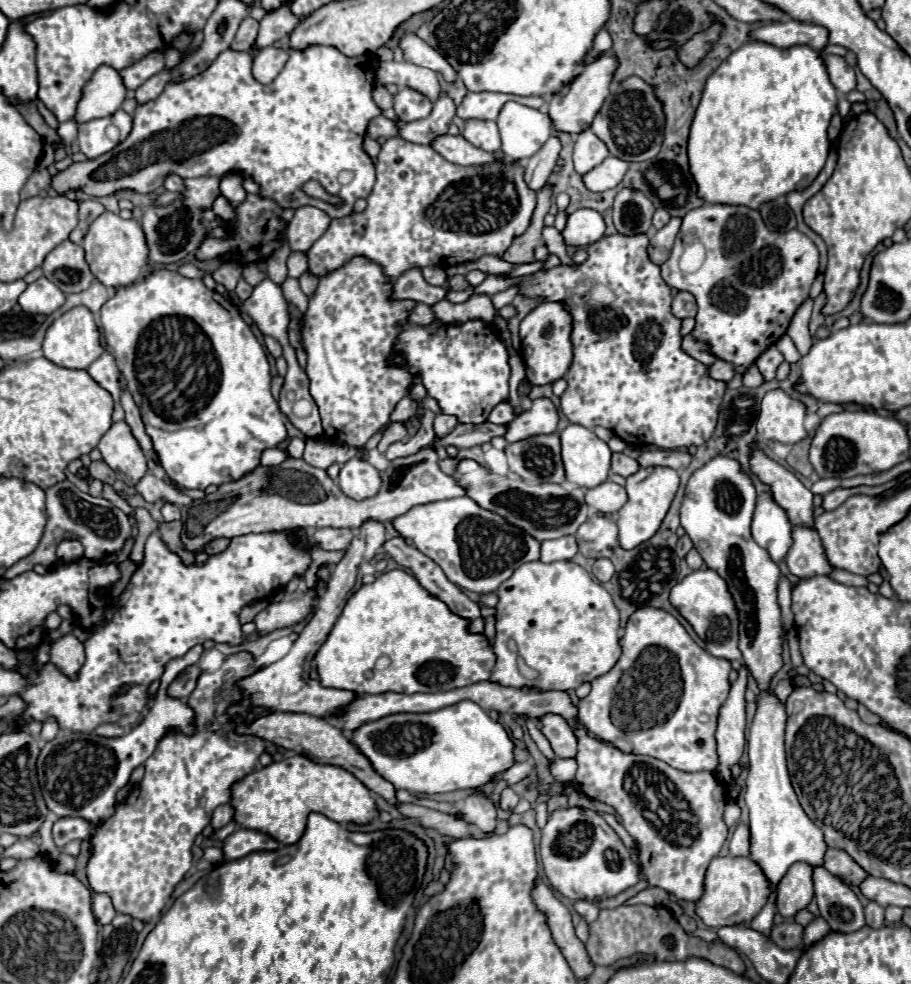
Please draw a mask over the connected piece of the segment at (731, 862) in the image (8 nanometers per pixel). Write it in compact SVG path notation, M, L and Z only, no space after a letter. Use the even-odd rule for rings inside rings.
M714 858L706 870L704 894L696 902L696 916L708 928L748 924L764 906L768 898L768 880L750 858Z

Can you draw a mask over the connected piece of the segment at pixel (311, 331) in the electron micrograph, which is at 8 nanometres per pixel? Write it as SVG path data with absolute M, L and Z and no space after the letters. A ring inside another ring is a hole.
M352 258L352 262L344 264L340 270L324 276L314 296L310 298L308 312L302 318L302 344L308 354L306 374L310 378L310 394L320 408L326 432L324 440L328 442L362 446L388 424L390 412L408 394L412 376L400 366L390 366L388 356L392 352L400 324L406 322L408 310L416 302L390 302L390 290L392 284L388 278L384 278L380 266L368 262L366 258Z

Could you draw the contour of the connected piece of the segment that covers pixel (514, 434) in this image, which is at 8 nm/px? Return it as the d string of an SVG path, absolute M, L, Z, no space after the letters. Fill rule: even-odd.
M548 398L534 400L530 410L516 416L508 424L508 432L504 438L506 442L512 444L538 434L552 434L556 430L556 424L558 424L558 410L554 408L554 404Z

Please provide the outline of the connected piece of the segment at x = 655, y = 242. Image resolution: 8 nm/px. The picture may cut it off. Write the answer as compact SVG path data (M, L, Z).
M670 218L670 222L664 228L652 232L650 246L648 246L648 254L650 254L652 262L664 264L668 260L668 254L672 250L672 244L674 244L674 238L680 230L680 224L682 224L680 218Z

